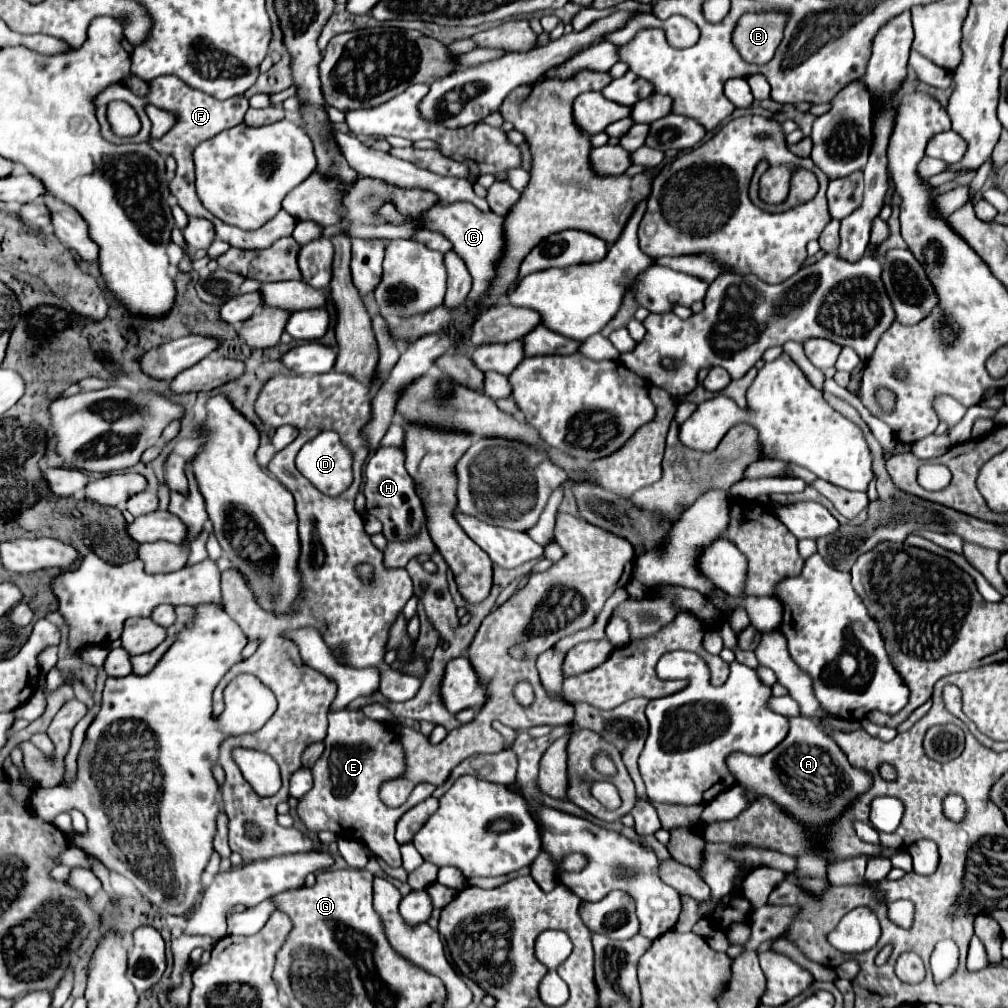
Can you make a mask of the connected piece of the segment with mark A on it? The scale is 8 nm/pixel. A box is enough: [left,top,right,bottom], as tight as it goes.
[727,716,873,898]

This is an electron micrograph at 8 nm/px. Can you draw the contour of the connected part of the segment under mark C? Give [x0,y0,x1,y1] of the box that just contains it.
[377,202,503,304]

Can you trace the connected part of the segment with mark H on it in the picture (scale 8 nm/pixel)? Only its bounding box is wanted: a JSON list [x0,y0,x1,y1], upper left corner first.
[363,446,423,540]

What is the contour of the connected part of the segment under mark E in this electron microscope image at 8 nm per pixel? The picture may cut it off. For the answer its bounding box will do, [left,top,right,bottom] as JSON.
[297,708,435,868]

